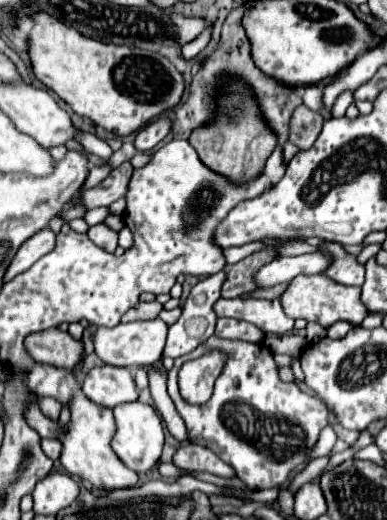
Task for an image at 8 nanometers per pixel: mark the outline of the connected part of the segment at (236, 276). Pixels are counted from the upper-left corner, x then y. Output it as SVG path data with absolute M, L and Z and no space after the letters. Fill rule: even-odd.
M262 239L262 243L266 245L262 251L252 253L242 261L224 267L224 273L226 273L226 281L222 285L224 299L240 297L244 293L252 293L258 289L258 283L254 281L254 273L280 255L278 247L282 245L282 239Z

